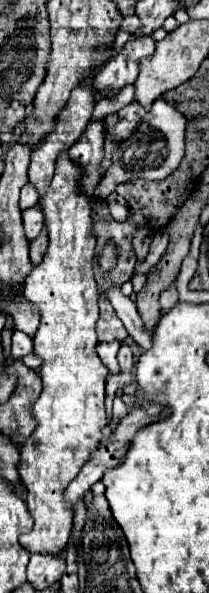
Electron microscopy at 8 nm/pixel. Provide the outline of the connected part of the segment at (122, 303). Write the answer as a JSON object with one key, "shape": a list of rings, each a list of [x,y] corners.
{"shape":[[[111,284],[111,286],[105,290],[105,296],[107,296],[107,300],[111,302],[111,306],[115,308],[117,316],[121,318],[121,322],[125,324],[127,332],[133,336],[133,340],[135,340],[143,350],[151,348],[151,332],[147,332],[147,330],[143,328],[143,322],[141,322],[141,318],[139,318],[139,314],[137,314],[135,302],[121,292],[121,286],[119,286],[119,284]]]}

